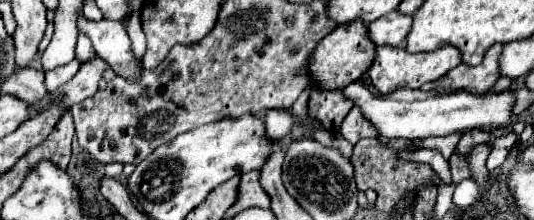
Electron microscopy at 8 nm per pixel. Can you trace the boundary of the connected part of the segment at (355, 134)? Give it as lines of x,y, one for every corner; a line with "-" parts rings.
351,110
341,124
341,134
351,144
357,144
357,140
361,140
361,138
375,136
375,126
371,126
371,122
367,122
367,118
363,118
363,114
359,114
359,110

